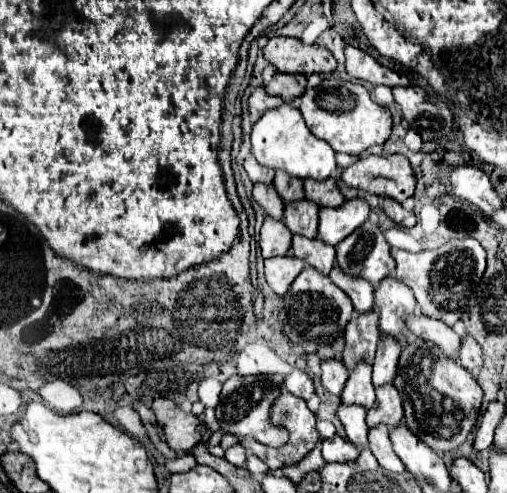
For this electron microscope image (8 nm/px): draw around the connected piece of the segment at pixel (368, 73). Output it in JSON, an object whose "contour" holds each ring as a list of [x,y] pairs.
{"contour":[[[347,46],[345,48],[345,58],[347,58],[345,68],[347,68],[347,74],[351,78],[363,80],[363,82],[371,82],[373,86],[375,84],[383,84],[383,86],[391,86],[391,88],[393,86],[407,86],[409,84],[407,76],[397,74],[397,72],[393,72],[387,66],[381,66],[369,54],[361,52],[355,46]]]}

